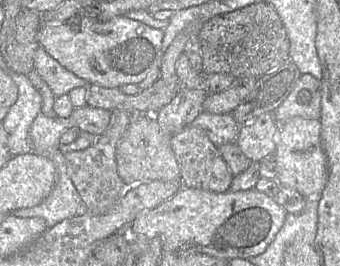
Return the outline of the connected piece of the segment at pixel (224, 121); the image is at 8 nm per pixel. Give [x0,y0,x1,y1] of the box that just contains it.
[188,111,242,148]

